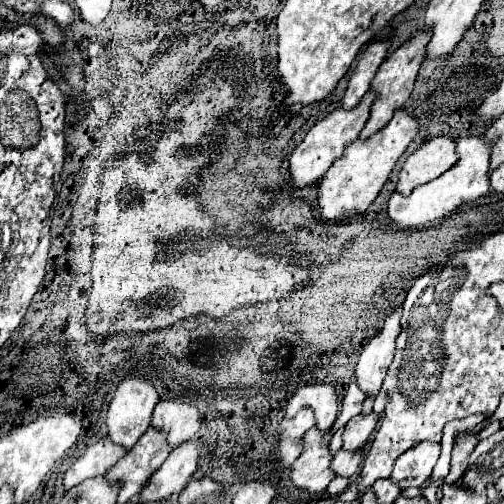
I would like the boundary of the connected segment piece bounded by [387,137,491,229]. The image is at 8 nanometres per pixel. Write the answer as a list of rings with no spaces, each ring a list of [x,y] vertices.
[[[479,137],[459,139],[457,141],[457,157],[459,159],[457,159],[457,165],[453,165],[453,169],[445,171],[441,177],[437,177],[425,185],[419,185],[417,189],[411,191],[411,195],[401,195],[397,191],[391,193],[391,197],[387,201],[387,213],[389,213],[391,221],[405,229],[431,225],[437,219],[459,209],[461,205],[483,197],[489,191],[489,177],[487,177],[489,153],[491,153],[489,145],[485,145],[483,139],[479,139]]]

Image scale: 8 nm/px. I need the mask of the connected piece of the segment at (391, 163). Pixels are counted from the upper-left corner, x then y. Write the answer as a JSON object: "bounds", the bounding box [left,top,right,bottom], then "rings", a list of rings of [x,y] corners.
{"bounds":[317,109,419,223],"rings":[[[399,109],[393,115],[393,119],[389,121],[389,125],[383,127],[373,137],[369,137],[369,141],[353,141],[353,145],[349,145],[345,149],[343,157],[339,157],[331,165],[331,169],[323,175],[323,179],[319,181],[317,205],[319,205],[321,217],[325,221],[337,223],[347,217],[365,213],[367,207],[377,197],[377,193],[381,191],[381,187],[385,185],[391,169],[395,167],[395,163],[401,157],[401,153],[405,151],[405,147],[417,135],[417,127],[419,127],[417,121],[405,109]]]}

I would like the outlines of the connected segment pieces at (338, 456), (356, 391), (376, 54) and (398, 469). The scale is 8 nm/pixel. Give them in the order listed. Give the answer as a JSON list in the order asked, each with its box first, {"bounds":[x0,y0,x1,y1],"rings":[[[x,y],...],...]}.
[{"bounds":[331,449,363,477],"rings":[[[339,449],[335,455],[333,455],[333,461],[331,461],[331,469],[335,475],[339,477],[355,477],[357,471],[359,471],[359,465],[363,461],[363,455],[361,451],[355,451],[355,453],[349,453],[349,451],[343,451]]]},{"bounds":[323,379,365,443],"rings":[[[353,379],[351,385],[349,385],[349,389],[347,389],[347,395],[343,397],[343,407],[341,407],[341,413],[339,413],[337,421],[333,423],[333,427],[331,427],[331,429],[325,433],[325,437],[323,437],[325,443],[331,443],[333,435],[335,435],[341,427],[345,427],[355,415],[361,413],[363,401],[365,401],[365,393],[357,387],[357,383],[355,383],[355,379]]]},{"bounds":[341,41,389,109],"rings":[[[373,41],[371,45],[367,45],[357,67],[353,69],[347,91],[341,99],[343,109],[353,109],[355,105],[361,103],[363,95],[369,91],[369,85],[371,85],[371,81],[379,69],[379,65],[387,57],[387,49],[389,49],[389,41]]]},{"bounds":[391,443,441,487],"rings":[[[419,443],[407,453],[403,453],[391,471],[391,481],[397,481],[397,487],[419,487],[423,485],[439,457],[441,445],[439,443]]]}]

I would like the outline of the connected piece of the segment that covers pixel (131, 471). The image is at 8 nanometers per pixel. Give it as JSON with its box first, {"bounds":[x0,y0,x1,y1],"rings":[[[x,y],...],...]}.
{"bounds":[105,427,171,503],"rings":[[[149,427],[135,447],[127,451],[125,457],[121,457],[105,475],[107,481],[119,485],[117,503],[127,503],[133,495],[137,495],[167,459],[169,451],[171,449],[165,443],[165,433]]]}

